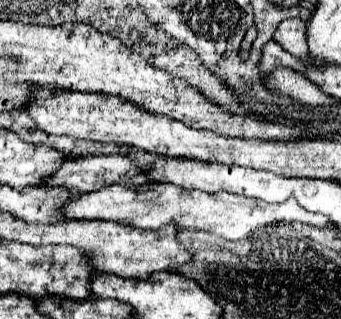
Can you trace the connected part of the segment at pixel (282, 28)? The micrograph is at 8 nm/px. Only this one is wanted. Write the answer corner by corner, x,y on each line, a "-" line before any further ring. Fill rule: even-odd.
284,19
274,33
274,41
288,53
304,59
304,51
308,51
308,45
304,43
304,21

